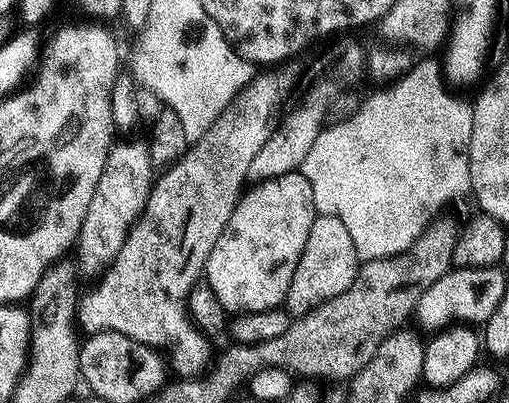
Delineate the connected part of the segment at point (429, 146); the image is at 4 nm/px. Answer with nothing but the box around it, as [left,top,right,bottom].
[298,56,473,262]

